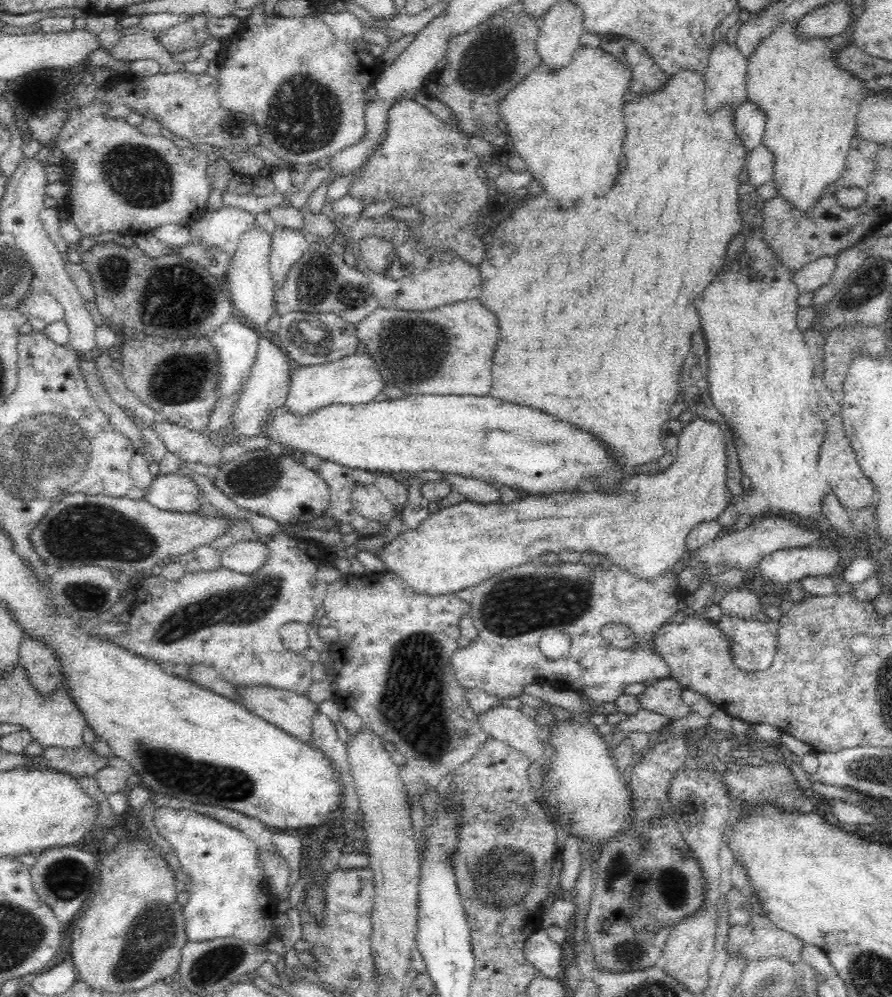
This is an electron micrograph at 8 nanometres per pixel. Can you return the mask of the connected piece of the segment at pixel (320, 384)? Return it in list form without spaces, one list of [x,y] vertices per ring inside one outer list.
[[[368,351],[354,352],[334,362],[296,368],[290,375],[288,396],[283,406],[292,414],[308,416],[310,412],[328,404],[366,404],[374,401],[384,385]]]

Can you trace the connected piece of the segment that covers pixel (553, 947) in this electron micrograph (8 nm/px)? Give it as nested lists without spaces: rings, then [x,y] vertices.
[[[541,928],[534,932],[524,944],[526,961],[536,967],[541,977],[557,979],[561,977],[561,961],[564,956],[562,946],[556,944],[548,937],[547,932]]]

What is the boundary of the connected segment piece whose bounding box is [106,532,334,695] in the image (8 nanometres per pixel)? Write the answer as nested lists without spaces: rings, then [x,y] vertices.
[[[284,532],[266,537],[268,558],[254,574],[240,574],[224,566],[216,570],[188,572],[179,581],[170,581],[159,572],[152,571],[151,577],[134,587],[134,605],[130,610],[127,631],[120,636],[110,636],[110,643],[130,651],[144,659],[156,661],[159,665],[204,664],[212,667],[224,680],[235,686],[260,686],[267,684],[306,694],[313,682],[312,663],[304,655],[284,647],[279,628],[289,622],[310,624],[316,622],[316,611],[323,606],[327,594],[326,581],[320,581],[316,572],[324,564],[333,564],[326,546],[300,537],[288,537]]]

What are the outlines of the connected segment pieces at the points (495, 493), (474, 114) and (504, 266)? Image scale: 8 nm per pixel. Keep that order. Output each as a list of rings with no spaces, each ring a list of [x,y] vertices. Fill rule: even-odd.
[[[444,473],[442,481],[452,485],[452,491],[456,491],[466,497],[466,501],[472,503],[498,503],[500,492],[479,479],[473,477],[459,476],[458,474]]]
[[[515,5],[496,12],[472,31],[453,37],[448,44],[446,55],[436,64],[436,68],[428,75],[423,91],[430,97],[442,100],[444,105],[452,109],[458,124],[455,126],[469,138],[480,136],[494,148],[494,154],[500,145],[506,142],[506,133],[498,129],[500,102],[528,72],[532,72],[541,60],[536,52],[536,40],[539,36],[539,21],[531,15],[526,15],[524,9]]]
[[[680,70],[664,82],[664,86],[656,92],[637,94],[632,102],[626,101],[623,107],[624,122],[626,122],[626,136],[624,136],[624,154],[628,160],[626,170],[616,178],[616,186],[606,192],[604,196],[592,196],[586,194],[578,202],[568,200],[554,200],[548,194],[542,194],[542,198],[536,198],[532,192],[524,198],[522,206],[512,211],[512,216],[502,221],[498,227],[493,226],[488,230],[491,239],[485,241],[484,259],[480,264],[482,277],[482,290],[479,301],[489,308],[500,326],[500,338],[495,348],[492,365],[492,384],[489,395],[492,398],[500,398],[514,404],[524,404],[530,408],[538,408],[546,414],[552,414],[560,420],[568,420],[570,424],[584,428],[584,432],[590,432],[598,440],[605,442],[608,449],[616,449],[620,465],[631,475],[634,469],[643,465],[658,461],[665,453],[662,444],[661,431],[664,423],[670,420],[668,412],[678,401],[680,391],[679,376],[682,370],[682,362],[690,350],[690,336],[700,330],[700,316],[694,308],[694,300],[704,288],[710,284],[710,280],[718,274],[725,264],[728,252],[728,243],[741,234],[742,217],[739,213],[739,200],[737,188],[740,186],[738,176],[744,169],[744,162],[748,156],[743,142],[737,137],[734,126],[734,113],[728,105],[723,105],[718,111],[708,113],[705,102],[705,78],[704,72],[695,70]],[[604,272],[604,284],[598,284],[596,276]],[[560,276],[568,276],[568,284],[560,286],[556,284],[556,278],[560,282]]]

